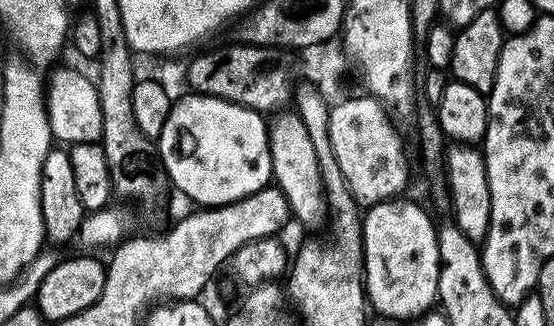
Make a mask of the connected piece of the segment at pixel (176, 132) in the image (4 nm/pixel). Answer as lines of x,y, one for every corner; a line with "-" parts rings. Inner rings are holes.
188,93
185,99
177,98
158,137
158,154
170,183
172,178
173,185
201,208
236,203
268,187
273,182
272,158
268,148
269,124
264,119
259,111
241,109
209,95

